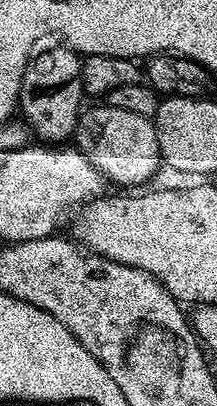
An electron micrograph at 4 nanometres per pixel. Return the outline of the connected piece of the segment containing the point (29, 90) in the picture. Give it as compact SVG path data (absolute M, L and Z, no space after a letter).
M59 43L56 49L36 52L28 60L19 88L18 108L21 113L23 109L22 120L40 142L67 143L70 137L72 140L76 136L81 110L84 108L83 97L83 63L80 54L74 49Z

